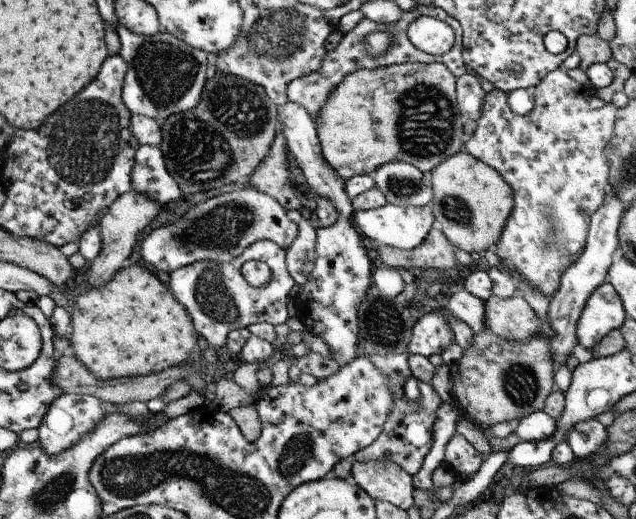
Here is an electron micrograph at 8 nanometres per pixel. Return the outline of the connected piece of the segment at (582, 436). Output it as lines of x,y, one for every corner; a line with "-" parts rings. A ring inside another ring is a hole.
595,419
581,421
572,428
567,443
576,459
585,459
607,445
607,427

